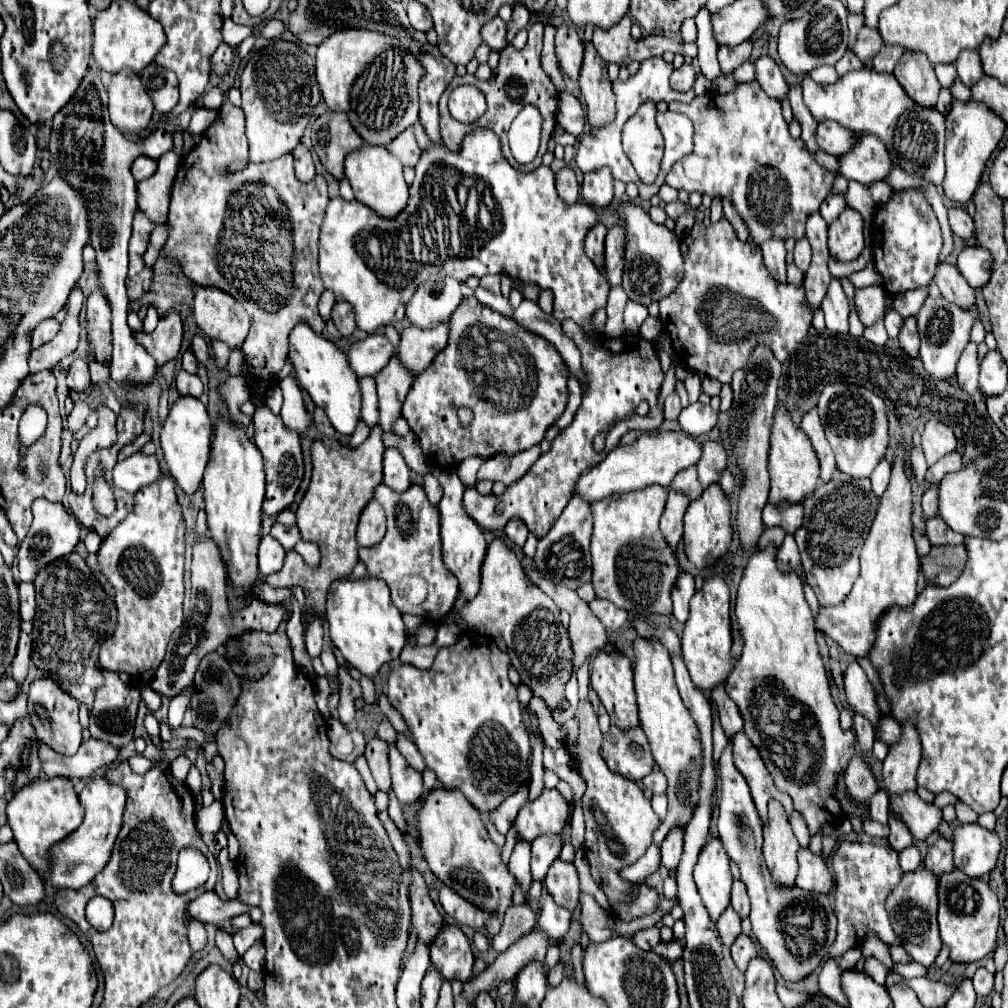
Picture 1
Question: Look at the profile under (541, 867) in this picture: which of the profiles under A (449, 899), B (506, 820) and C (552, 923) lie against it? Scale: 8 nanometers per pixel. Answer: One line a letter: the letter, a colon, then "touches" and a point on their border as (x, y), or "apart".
A: apart
B: apart
C: apart

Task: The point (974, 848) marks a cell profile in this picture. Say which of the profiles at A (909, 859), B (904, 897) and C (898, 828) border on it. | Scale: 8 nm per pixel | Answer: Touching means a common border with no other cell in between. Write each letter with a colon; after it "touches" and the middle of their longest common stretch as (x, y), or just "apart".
A: apart
B: apart
C: apart

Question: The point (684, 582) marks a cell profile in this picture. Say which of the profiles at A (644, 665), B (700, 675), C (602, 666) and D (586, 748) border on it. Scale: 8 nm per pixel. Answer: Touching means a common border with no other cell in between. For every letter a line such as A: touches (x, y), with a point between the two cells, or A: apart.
A: apart
B: touches (688, 606)
C: apart
D: apart

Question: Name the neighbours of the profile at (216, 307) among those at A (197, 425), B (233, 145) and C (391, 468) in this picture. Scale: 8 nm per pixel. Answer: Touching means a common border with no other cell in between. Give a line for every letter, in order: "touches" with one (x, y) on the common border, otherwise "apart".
A: apart
B: touches (237, 301)
C: apart

